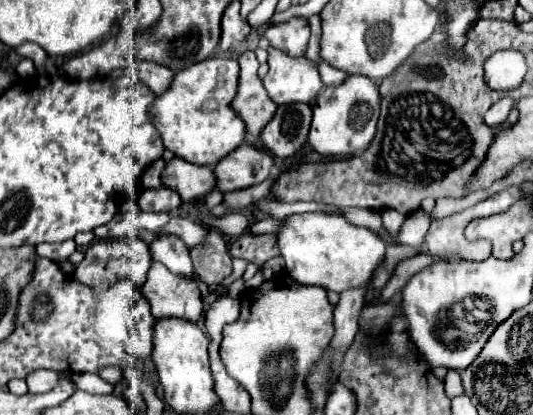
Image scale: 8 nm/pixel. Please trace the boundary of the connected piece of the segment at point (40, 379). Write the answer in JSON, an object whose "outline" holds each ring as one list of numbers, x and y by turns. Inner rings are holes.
{"outline":[[35,370,35,372,31,372,25,378,25,382,27,382,27,386,29,386,31,392,43,394,43,392,47,392,47,390,51,390,55,386,57,378,59,376,57,376,55,370]]}

